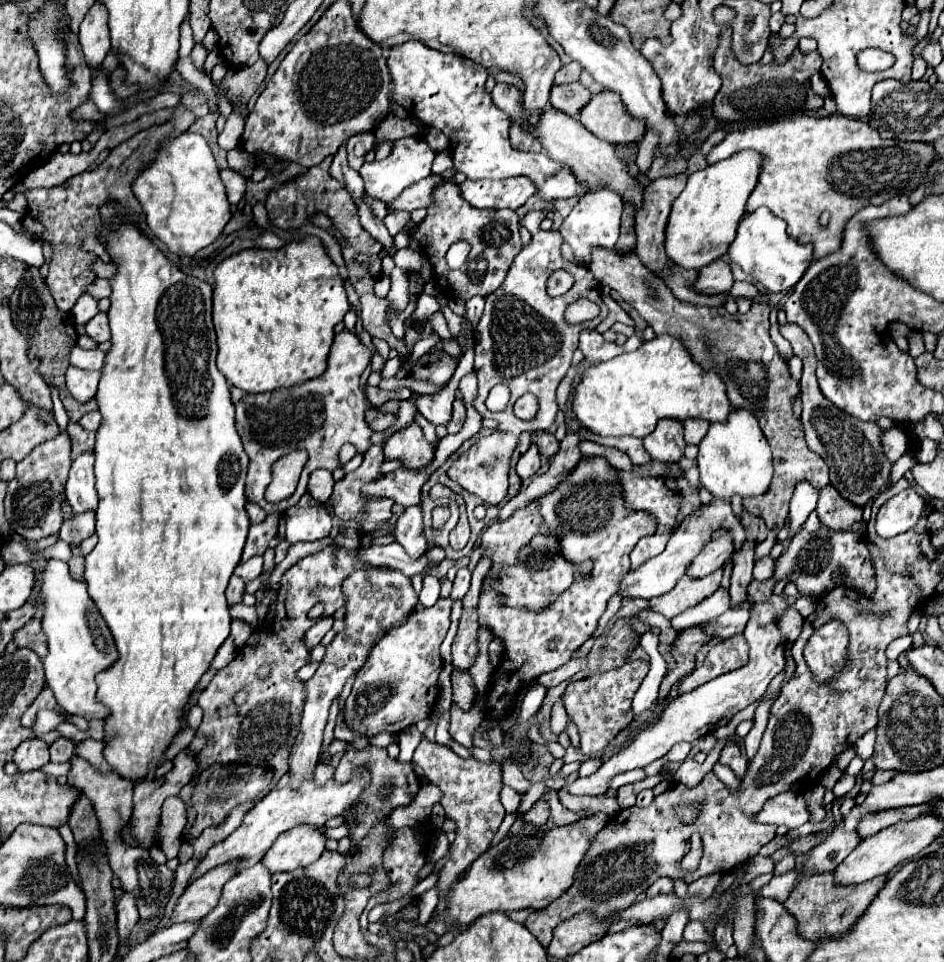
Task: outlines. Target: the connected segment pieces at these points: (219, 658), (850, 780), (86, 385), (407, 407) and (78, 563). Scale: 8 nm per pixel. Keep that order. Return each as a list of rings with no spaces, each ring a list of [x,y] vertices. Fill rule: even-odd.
[[[229,636],[229,638],[227,638],[227,642],[225,642],[225,644],[221,644],[221,648],[217,650],[217,656],[215,656],[215,660],[213,660],[211,668],[215,668],[215,670],[225,668],[225,666],[235,658],[235,654],[237,654],[237,646],[235,646],[233,638]]]
[[[845,774],[837,784],[835,784],[835,788],[833,788],[833,792],[835,792],[835,796],[843,796],[843,794],[847,794],[851,788],[855,786],[855,776],[849,776],[849,774]]]
[[[69,366],[69,370],[67,370],[67,388],[79,402],[87,402],[89,398],[95,396],[99,378],[101,378],[101,372],[81,370],[81,368]]]
[[[407,400],[401,402],[395,423],[385,431],[386,434],[385,442],[395,432],[411,425],[414,421],[416,411],[417,407],[415,406],[415,404]]]
[[[73,546],[73,558],[69,560],[69,568],[71,568],[71,574],[73,574],[73,578],[79,578],[79,580],[83,580],[83,556],[79,554],[77,546]]]

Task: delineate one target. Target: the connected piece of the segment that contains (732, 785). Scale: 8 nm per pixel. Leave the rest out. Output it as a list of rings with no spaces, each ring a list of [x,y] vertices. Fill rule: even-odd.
[[[717,762],[717,764],[713,766],[713,772],[717,774],[717,778],[719,778],[725,786],[729,786],[729,790],[739,790],[739,784],[741,784],[741,782],[739,782],[739,780],[735,778],[735,774],[733,774],[731,770],[727,770],[723,764]]]

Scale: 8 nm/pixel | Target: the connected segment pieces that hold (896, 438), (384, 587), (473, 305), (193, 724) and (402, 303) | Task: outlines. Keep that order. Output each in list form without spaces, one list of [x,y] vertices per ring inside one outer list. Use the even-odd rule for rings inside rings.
[[[889,428],[881,432],[881,444],[883,444],[883,452],[885,458],[889,462],[897,462],[903,454],[905,454],[905,444],[907,444],[907,436],[905,432],[901,432],[899,428]]]
[[[387,566],[355,570],[351,576],[345,578],[343,596],[345,596],[345,618],[343,618],[345,630],[335,634],[333,642],[327,646],[325,658],[321,660],[315,676],[305,682],[307,698],[303,706],[303,718],[301,718],[299,734],[297,734],[297,740],[291,750],[291,758],[289,758],[289,772],[291,772],[293,788],[299,788],[303,780],[313,778],[313,768],[317,764],[317,758],[323,746],[323,730],[327,726],[329,708],[333,700],[341,694],[347,678],[353,676],[363,666],[363,662],[369,658],[373,642],[381,634],[385,634],[389,628],[393,628],[395,622],[407,618],[419,602],[411,580],[401,570],[387,568]]]
[[[475,296],[475,298],[471,298],[471,300],[467,300],[465,302],[465,312],[467,312],[467,320],[469,320],[469,324],[477,324],[479,322],[479,318],[481,318],[483,314],[483,298],[481,296]]]
[[[193,706],[193,708],[190,708],[190,710],[187,712],[186,716],[186,723],[187,726],[192,729],[197,729],[203,718],[203,711],[199,706]]]
[[[395,266],[393,272],[389,274],[389,278],[391,278],[391,290],[387,294],[387,300],[389,300],[387,320],[391,320],[395,314],[403,312],[409,302],[409,274]]]

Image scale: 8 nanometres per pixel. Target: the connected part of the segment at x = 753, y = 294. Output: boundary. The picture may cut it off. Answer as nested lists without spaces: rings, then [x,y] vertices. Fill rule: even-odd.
[[[735,282],[733,290],[731,290],[731,296],[745,296],[749,300],[755,300],[759,296],[759,290],[751,282]]]

